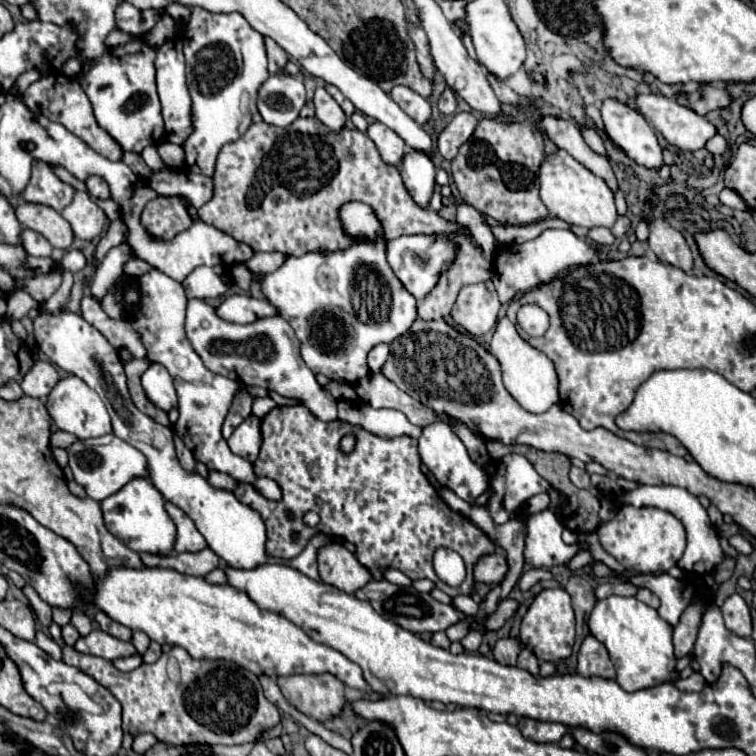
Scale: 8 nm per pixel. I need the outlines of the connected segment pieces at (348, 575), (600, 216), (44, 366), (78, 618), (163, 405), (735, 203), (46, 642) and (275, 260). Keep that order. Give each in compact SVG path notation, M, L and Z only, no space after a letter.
M330 543L324 551L320 551L318 569L322 581L346 593L354 593L372 579L372 573L360 565L356 555L338 543Z
M558 149L552 155L546 155L546 159L540 165L538 171L540 179L540 199L548 207L550 217L564 219L578 227L612 227L618 213L614 205L614 193L608 189L604 179L590 173L584 165L580 165L576 159L572 159L566 151Z
M36 361L34 365L32 365L32 369L24 375L24 379L22 379L22 383L20 383L20 387L22 387L22 391L26 393L26 395L30 395L30 397L38 397L38 399L46 399L48 397L48 393L52 391L52 387L58 383L58 373L56 373L56 369L50 365L50 363L46 363L46 361Z
M76 611L76 613L72 615L70 623L78 629L78 633L80 633L82 637L84 637L84 635L88 635L88 633L92 631L92 621L90 621L82 611Z
M150 363L150 367L142 373L142 387L144 387L148 399L156 407L160 407L164 411L170 411L176 407L174 381L160 363Z
M724 187L718 197L720 197L720 201L722 201L726 207L730 207L730 209L738 209L738 211L746 211L746 209L748 209L748 205L744 203L744 199L742 199L736 191L732 191L732 189L728 189L728 187Z
M38 627L38 631L36 631L36 639L34 639L34 643L40 647L40 649L44 649L50 657L54 657L54 659L62 659L62 647L52 639L52 637L48 637L44 631L40 631L40 627Z
M254 253L254 257L252 259L248 259L244 265L246 265L246 269L250 269L250 273L252 275L256 275L256 273L260 273L260 275L268 275L268 273L272 273L272 271L276 271L282 263L284 263L284 259L286 259L286 255L284 253Z

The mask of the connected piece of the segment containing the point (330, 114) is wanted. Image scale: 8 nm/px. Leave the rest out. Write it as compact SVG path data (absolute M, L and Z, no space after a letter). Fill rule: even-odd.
M320 85L314 93L314 107L316 107L316 117L320 123L324 123L332 131L340 131L346 127L346 113L340 109L340 105L324 91Z

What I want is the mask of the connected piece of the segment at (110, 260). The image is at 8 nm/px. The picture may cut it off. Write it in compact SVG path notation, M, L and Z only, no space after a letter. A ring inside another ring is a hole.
M126 241L106 253L106 257L102 259L102 263L100 263L98 271L96 271L94 283L92 283L92 295L96 299L104 297L104 293L108 291L108 287L124 273L124 265L132 257L134 257L134 253L132 253L132 249L130 249L130 245Z

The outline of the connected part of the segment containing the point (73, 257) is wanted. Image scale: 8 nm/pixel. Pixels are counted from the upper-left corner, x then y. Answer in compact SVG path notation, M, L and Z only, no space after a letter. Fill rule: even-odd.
M68 251L60 263L64 269L70 269L72 273L76 273L86 267L86 257L82 251Z

